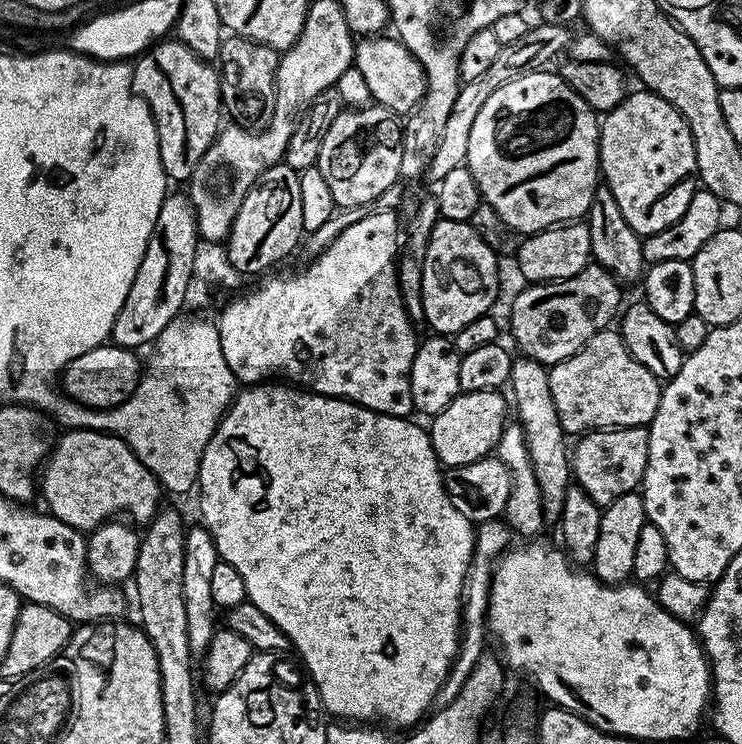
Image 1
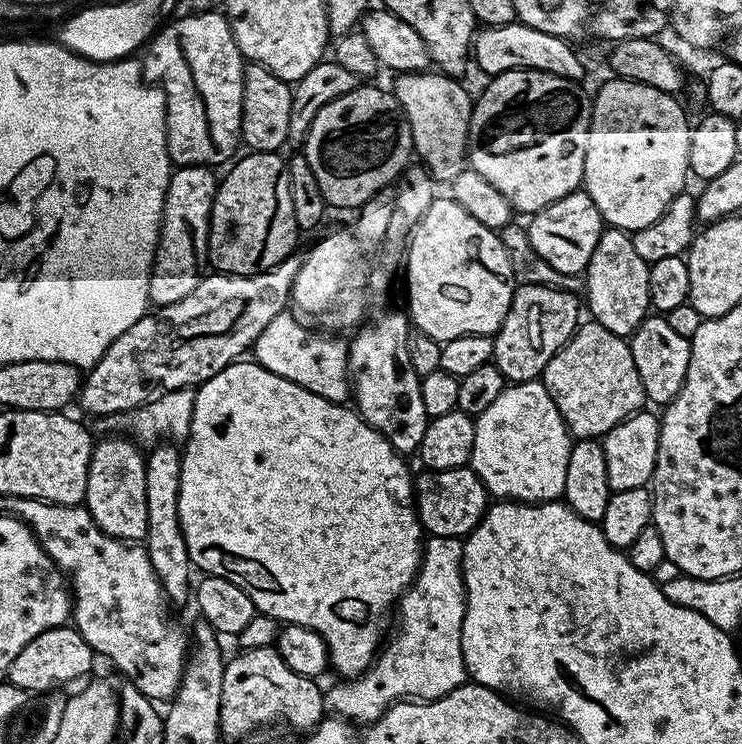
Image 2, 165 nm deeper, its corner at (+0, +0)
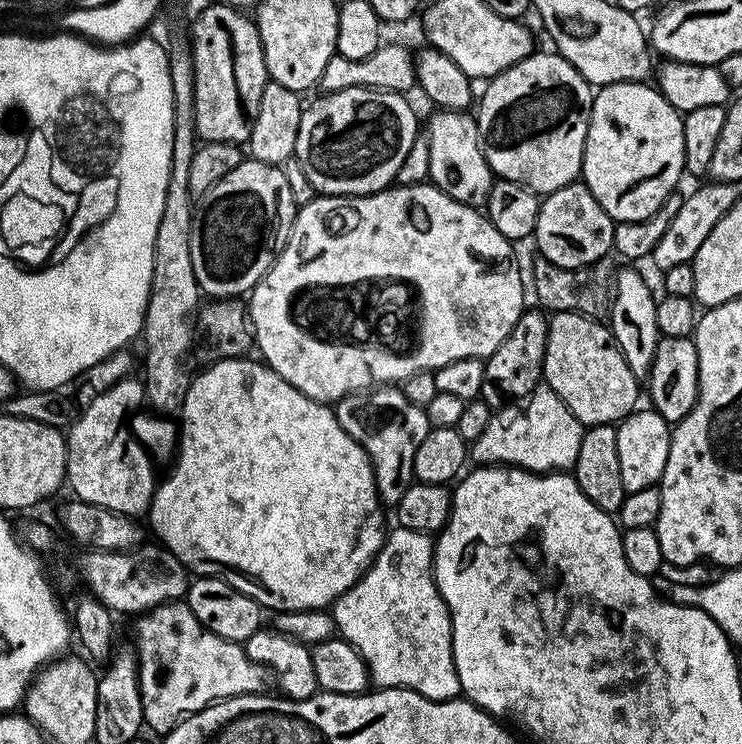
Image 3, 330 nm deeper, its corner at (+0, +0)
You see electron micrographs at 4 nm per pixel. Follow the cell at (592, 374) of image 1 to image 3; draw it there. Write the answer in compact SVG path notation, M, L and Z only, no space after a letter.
M554 312L548 322L546 338L546 354L544 355L543 383L566 404L570 414L584 426L593 424L615 425L625 420L632 412L637 411L636 399L642 396L642 384L634 378L630 366L626 366L626 358L622 358L622 350L616 345L612 329L607 323L591 320L581 312Z

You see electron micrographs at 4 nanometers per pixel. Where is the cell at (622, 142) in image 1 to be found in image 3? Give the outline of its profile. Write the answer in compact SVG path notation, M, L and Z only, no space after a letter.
M648 82L635 84L606 84L593 95L592 113L588 119L588 133L584 143L584 167L582 183L594 194L594 198L606 210L614 222L638 222L650 218L662 202L677 191L680 175L685 175L684 139L681 113L661 94L659 87Z

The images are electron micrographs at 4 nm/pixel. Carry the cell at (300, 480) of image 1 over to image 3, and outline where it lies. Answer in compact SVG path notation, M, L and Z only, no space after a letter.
M237 358L234 360L218 360L207 365L205 372L191 377L186 394L186 402L182 409L182 417L178 420L178 451L174 456L176 469L168 477L161 479L152 494L152 504L146 513L146 524L157 536L155 538L188 567L189 573L197 577L216 576L225 580L230 586L242 590L250 598L260 603L261 609L285 612L286 610L327 609L336 603L338 597L346 594L350 586L360 581L365 570L372 564L372 559L380 553L384 544L386 527L380 503L380 492L374 482L372 459L342 430L335 411L329 405L319 404L317 400L306 398L290 382L286 382L274 369L259 359Z

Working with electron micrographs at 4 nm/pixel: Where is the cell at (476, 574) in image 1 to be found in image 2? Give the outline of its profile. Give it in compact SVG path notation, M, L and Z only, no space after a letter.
M428 536L420 569L398 601L398 613L404 619L400 633L379 649L372 667L361 676L341 679L341 684L324 692L325 713L367 726L394 703L409 698L437 700L462 687L469 679L462 654L465 610L464 540L459 536Z

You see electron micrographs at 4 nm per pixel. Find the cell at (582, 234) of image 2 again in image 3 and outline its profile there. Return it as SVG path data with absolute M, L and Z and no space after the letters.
M573 182L547 193L541 199L534 241L536 240L537 246L540 247L539 255L543 259L554 262L563 268L581 268L596 260L605 259L613 251L612 239L615 229L616 224L606 214L606 210L602 210L602 206L594 198L592 191L582 182Z

